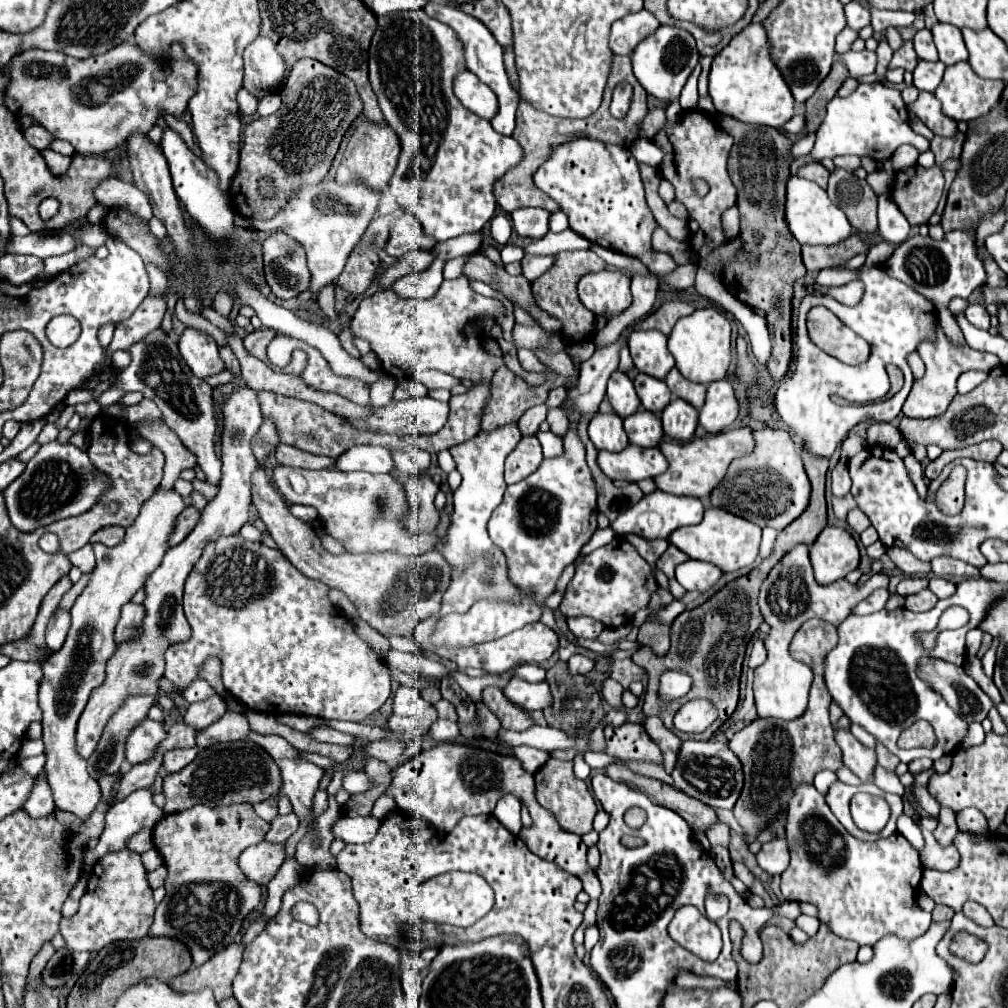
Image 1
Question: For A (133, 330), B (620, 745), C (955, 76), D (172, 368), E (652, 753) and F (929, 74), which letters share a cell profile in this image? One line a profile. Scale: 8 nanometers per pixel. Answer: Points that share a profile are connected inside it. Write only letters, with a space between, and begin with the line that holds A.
A
B E
C
D
F

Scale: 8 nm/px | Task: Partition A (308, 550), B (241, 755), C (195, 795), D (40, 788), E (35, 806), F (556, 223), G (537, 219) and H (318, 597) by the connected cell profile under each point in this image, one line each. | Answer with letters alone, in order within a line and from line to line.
A
B C
D E
F
G
H

